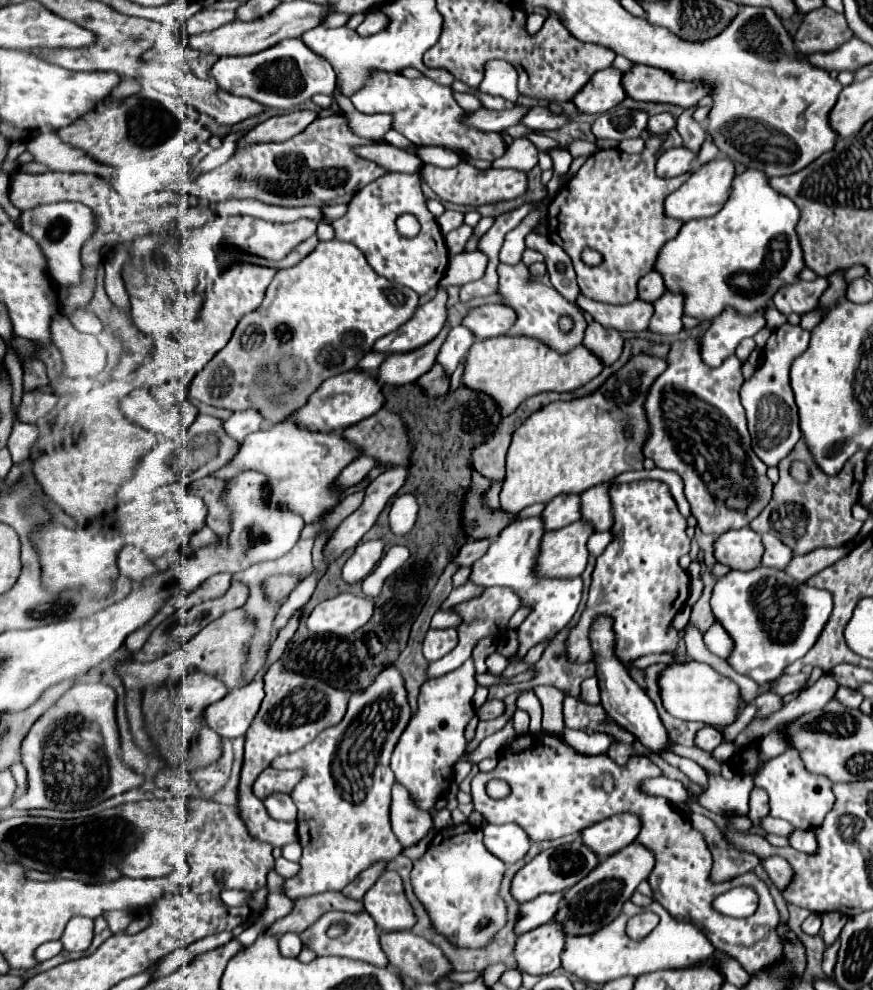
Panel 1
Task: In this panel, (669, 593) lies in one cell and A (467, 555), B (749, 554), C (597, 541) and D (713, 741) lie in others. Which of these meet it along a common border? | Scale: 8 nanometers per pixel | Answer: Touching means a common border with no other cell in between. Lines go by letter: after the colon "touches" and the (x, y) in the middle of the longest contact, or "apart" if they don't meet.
A: apart
B: apart
C: touches (608, 544)
D: apart

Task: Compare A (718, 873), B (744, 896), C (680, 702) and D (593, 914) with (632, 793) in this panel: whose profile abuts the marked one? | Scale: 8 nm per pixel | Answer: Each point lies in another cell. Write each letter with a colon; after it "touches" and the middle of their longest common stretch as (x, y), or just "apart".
A: touches (712, 856)
B: touches (731, 889)
C: apart
D: touches (653, 854)

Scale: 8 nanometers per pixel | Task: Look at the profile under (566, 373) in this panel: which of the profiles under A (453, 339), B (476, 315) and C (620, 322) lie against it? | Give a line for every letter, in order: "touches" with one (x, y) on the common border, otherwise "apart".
A: touches (469, 349)
B: touches (492, 337)
C: apart

